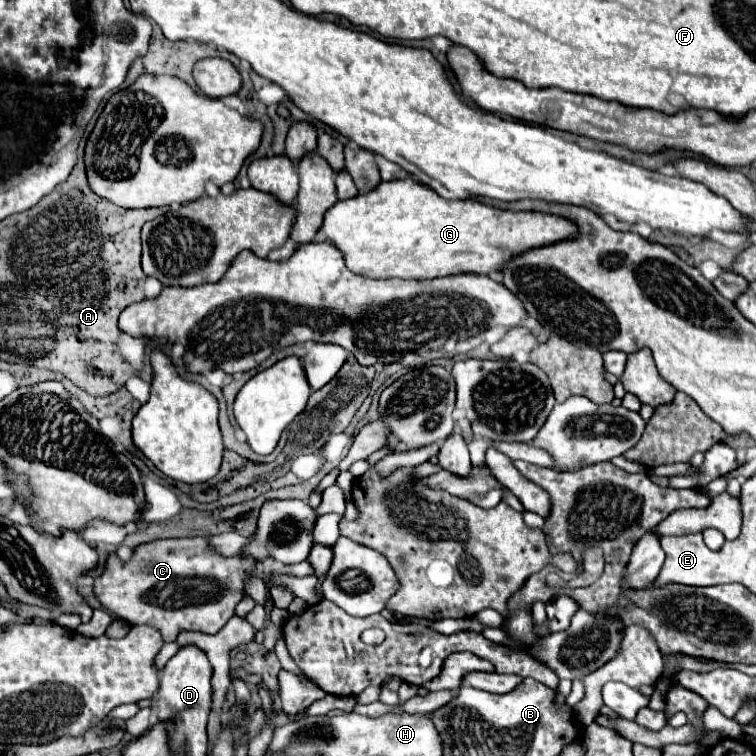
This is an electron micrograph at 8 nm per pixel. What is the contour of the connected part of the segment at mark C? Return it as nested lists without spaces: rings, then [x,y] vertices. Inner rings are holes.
[[[193,536],[193,538],[177,538],[177,540],[155,540],[151,544],[139,546],[129,562],[121,562],[117,554],[109,556],[105,572],[95,578],[95,594],[99,602],[113,614],[121,616],[129,624],[147,624],[157,628],[163,634],[165,642],[175,642],[179,632],[203,632],[217,634],[227,620],[233,616],[235,606],[247,596],[245,580],[255,574],[253,556],[235,554],[223,556],[215,552],[209,544],[209,536]]]

